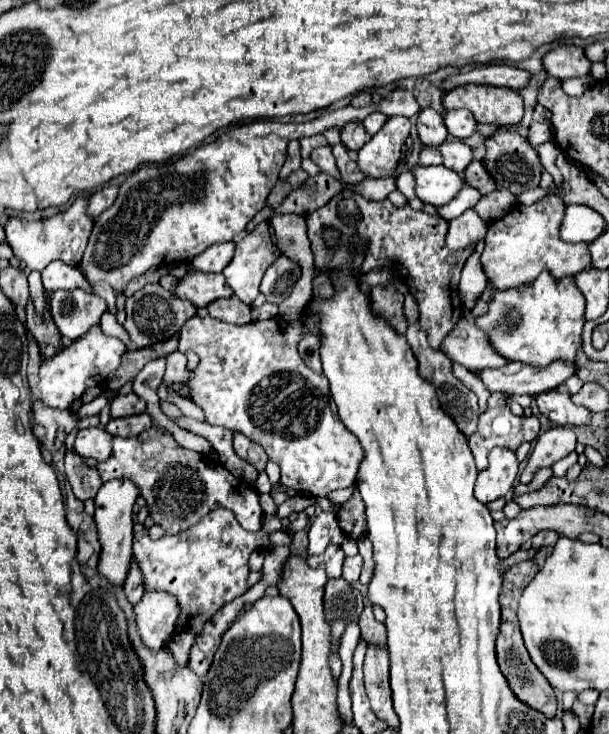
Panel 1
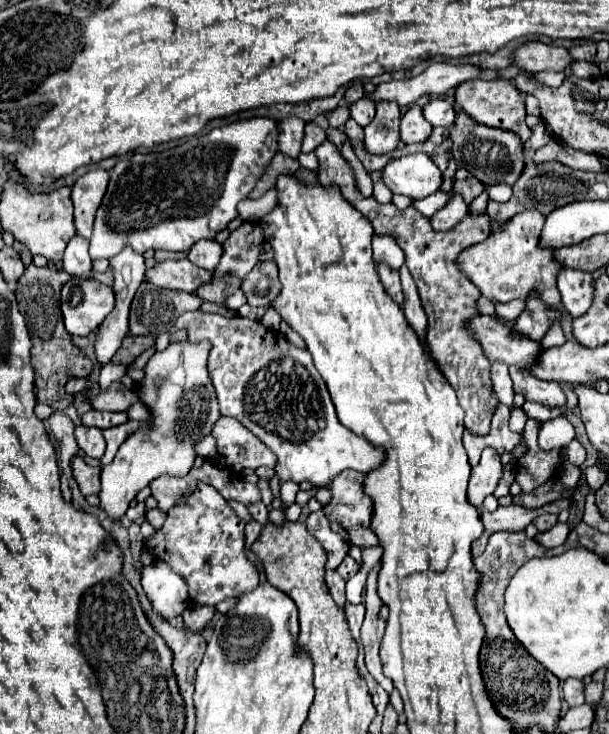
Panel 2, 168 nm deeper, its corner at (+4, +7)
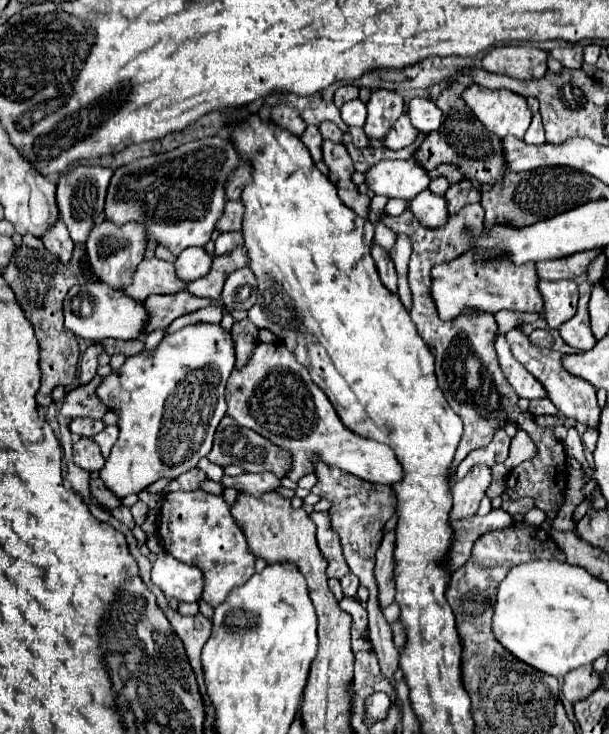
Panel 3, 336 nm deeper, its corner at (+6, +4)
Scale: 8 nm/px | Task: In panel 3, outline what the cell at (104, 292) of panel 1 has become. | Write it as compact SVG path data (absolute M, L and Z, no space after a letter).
M58 222L52 230L46 232L46 236L42 236L42 242L44 246L48 248L48 252L56 254L56 258L66 264L70 258L72 258L72 252L74 252L74 242L72 238L68 236L68 230L62 222Z

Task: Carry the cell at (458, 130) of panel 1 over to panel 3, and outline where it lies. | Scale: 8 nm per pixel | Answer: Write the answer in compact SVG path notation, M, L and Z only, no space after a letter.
M424 98L410 100L408 116L412 124L424 134L434 132L442 124L442 110L432 100L424 100Z

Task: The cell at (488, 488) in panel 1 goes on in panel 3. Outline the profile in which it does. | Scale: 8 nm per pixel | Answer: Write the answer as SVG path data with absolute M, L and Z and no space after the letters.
M486 464L474 466L462 480L456 480L452 486L454 506L450 518L458 520L476 514L480 500L484 498L490 482L492 482L492 470Z

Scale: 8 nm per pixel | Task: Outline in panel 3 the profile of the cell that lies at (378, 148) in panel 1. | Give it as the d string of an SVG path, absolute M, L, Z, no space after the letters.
M374 90L370 96L364 132L368 140L384 140L386 132L404 112L404 100L394 90Z

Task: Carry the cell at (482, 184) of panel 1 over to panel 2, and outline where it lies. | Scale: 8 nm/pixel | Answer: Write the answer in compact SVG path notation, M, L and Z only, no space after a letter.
M458 169L456 171L456 177L454 177L454 187L452 187L452 191L454 193L458 193L468 205L482 193L482 189L484 189L484 185L474 177L474 175L470 175L470 173L466 173L466 169Z

